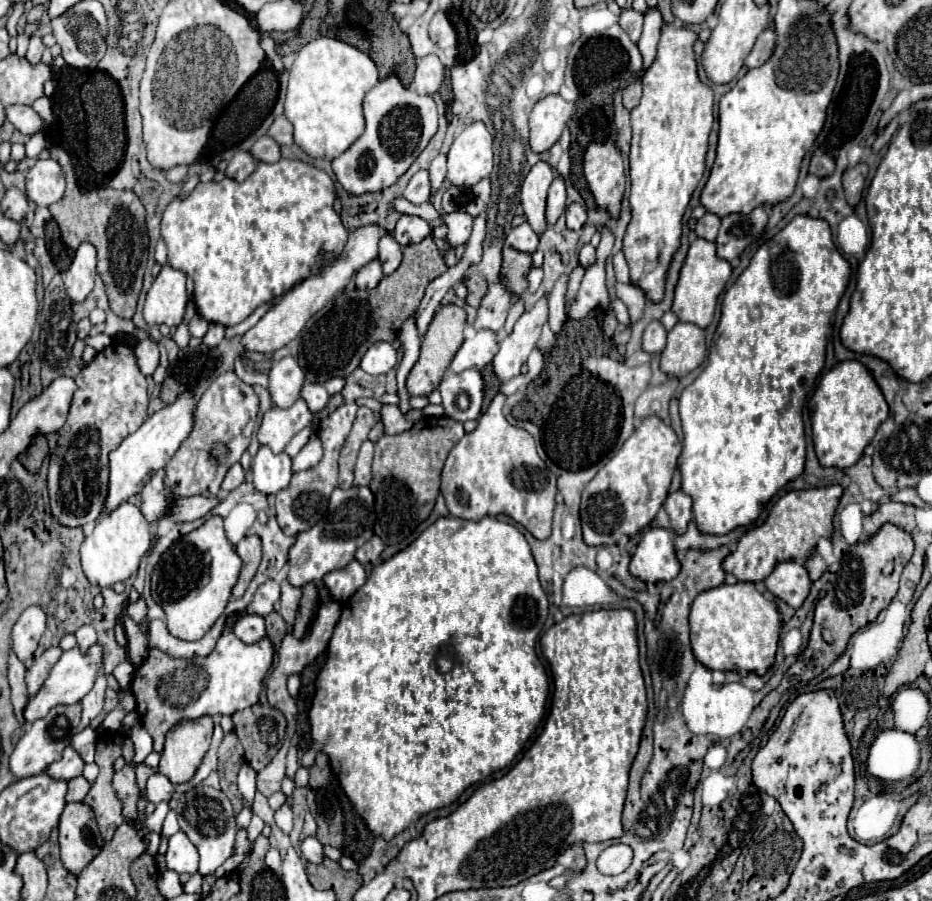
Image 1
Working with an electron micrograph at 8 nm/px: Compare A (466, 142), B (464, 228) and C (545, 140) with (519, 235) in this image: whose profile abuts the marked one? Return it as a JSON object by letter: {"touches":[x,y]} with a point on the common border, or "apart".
{"A":"apart","B":"apart","C":"apart"}

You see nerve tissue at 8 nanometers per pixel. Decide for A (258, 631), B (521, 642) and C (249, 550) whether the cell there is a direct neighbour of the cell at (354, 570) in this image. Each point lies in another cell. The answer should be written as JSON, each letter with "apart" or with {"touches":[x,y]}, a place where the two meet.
{"A":"apart","B":{"touches":[356,591]},"C":"apart"}

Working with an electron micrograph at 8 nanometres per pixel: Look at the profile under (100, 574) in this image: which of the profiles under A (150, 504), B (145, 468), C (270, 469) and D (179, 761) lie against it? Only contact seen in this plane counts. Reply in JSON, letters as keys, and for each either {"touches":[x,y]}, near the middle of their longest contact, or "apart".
{"A":{"touches":[144,515]},"B":{"touches":[116,508]},"C":"apart","D":"apart"}

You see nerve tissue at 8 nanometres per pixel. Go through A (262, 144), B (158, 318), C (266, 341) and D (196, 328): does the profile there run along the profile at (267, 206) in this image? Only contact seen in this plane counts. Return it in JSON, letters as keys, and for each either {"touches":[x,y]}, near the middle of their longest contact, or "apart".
{"A":{"touches":[269,162]},"B":{"touches":[179,270]},"C":{"touches":[321,268]},"D":{"touches":[203,318]}}

